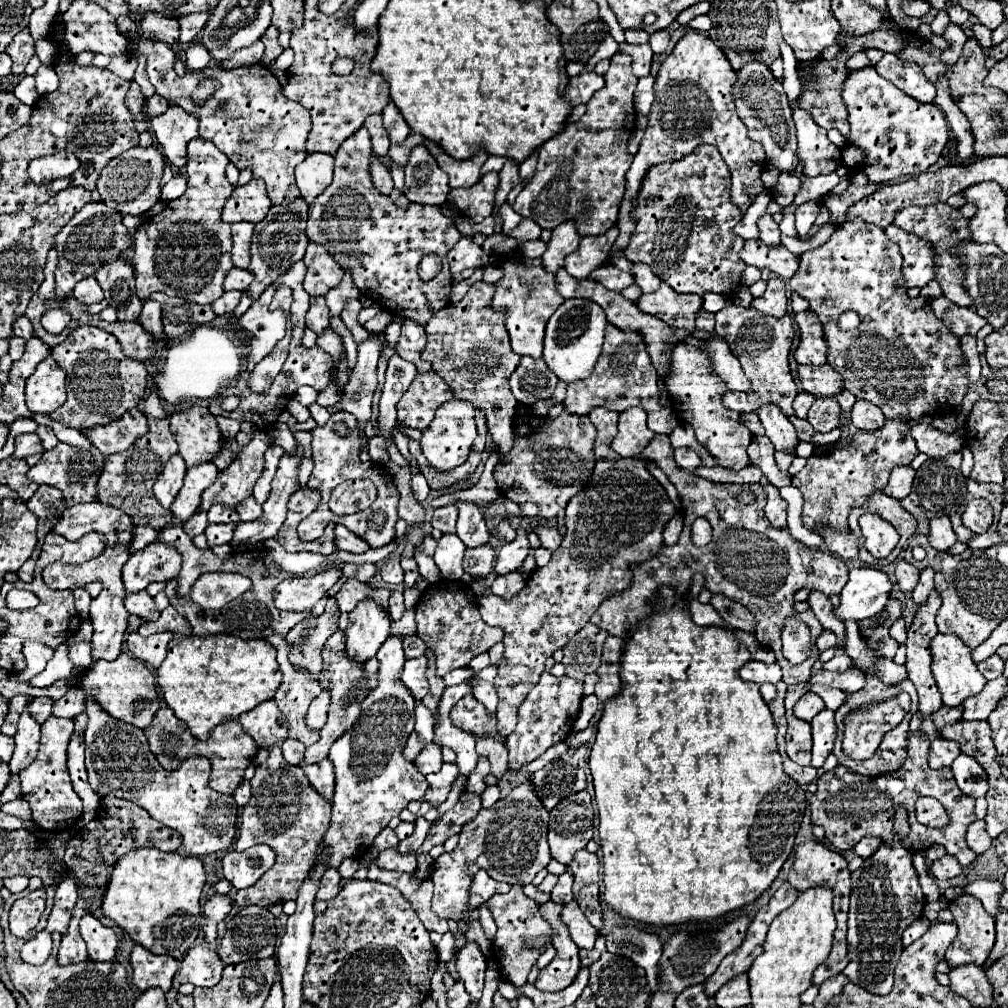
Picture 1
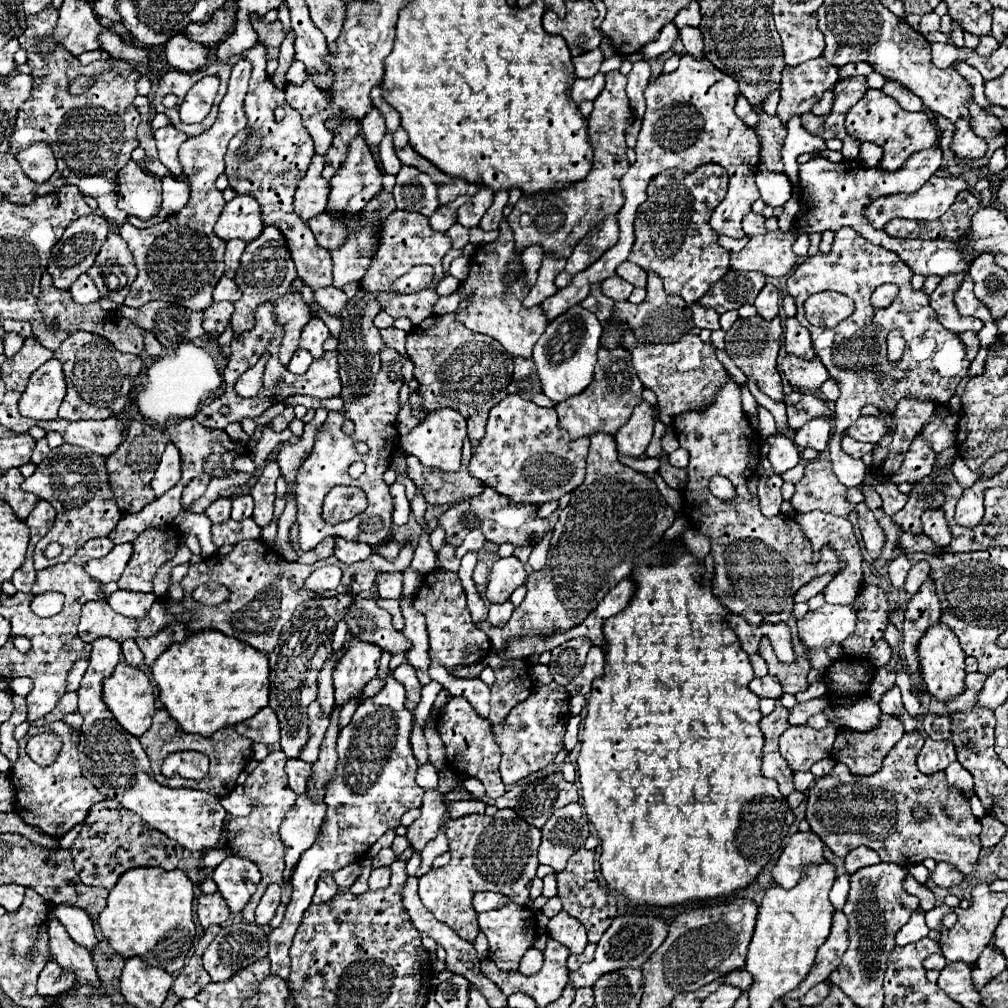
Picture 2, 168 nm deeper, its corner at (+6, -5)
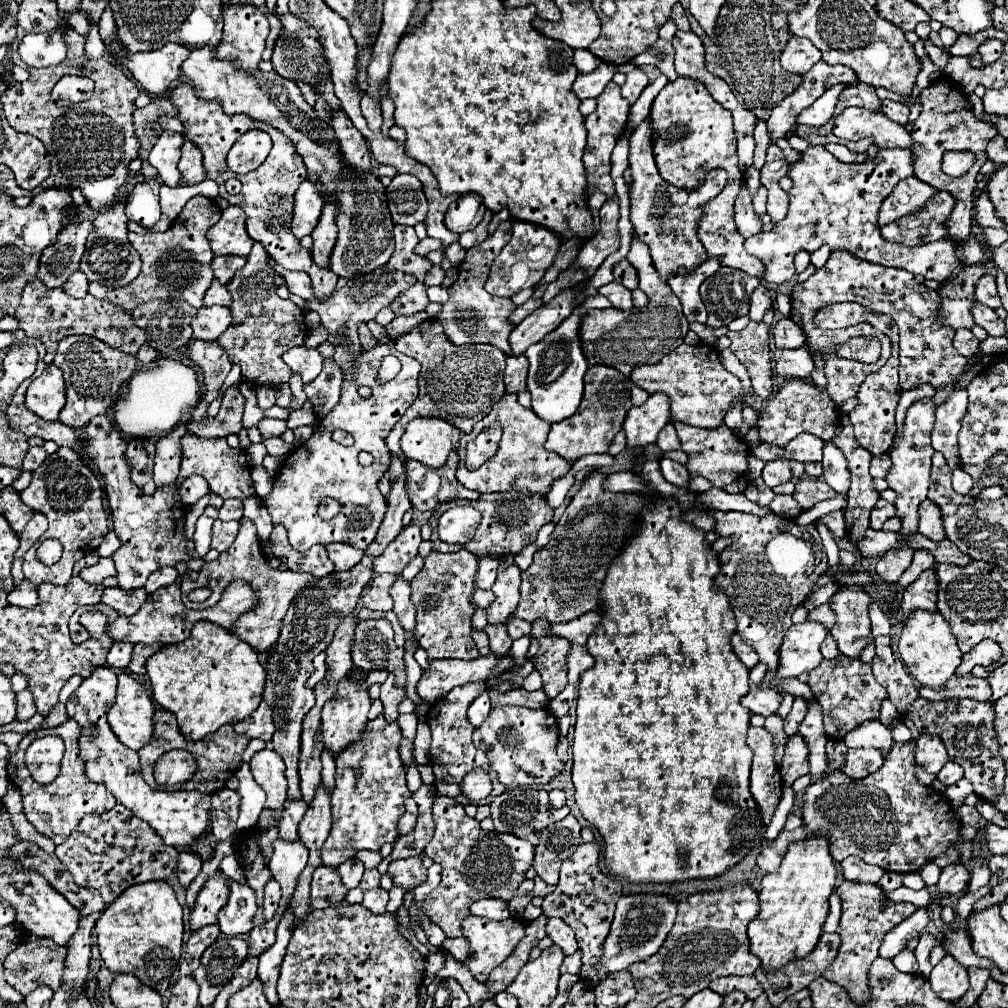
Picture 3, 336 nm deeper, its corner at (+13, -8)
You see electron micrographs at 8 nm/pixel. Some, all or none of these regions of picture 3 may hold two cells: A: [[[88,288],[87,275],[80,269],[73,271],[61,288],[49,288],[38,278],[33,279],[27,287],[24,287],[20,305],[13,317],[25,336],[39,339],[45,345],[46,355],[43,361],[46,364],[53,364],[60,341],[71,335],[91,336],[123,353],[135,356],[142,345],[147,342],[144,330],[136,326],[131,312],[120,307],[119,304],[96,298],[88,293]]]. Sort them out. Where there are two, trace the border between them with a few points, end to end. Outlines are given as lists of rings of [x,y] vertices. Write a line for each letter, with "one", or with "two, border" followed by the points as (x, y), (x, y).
A: two, border (60, 288), (68, 294), (77, 297), (88, 293)

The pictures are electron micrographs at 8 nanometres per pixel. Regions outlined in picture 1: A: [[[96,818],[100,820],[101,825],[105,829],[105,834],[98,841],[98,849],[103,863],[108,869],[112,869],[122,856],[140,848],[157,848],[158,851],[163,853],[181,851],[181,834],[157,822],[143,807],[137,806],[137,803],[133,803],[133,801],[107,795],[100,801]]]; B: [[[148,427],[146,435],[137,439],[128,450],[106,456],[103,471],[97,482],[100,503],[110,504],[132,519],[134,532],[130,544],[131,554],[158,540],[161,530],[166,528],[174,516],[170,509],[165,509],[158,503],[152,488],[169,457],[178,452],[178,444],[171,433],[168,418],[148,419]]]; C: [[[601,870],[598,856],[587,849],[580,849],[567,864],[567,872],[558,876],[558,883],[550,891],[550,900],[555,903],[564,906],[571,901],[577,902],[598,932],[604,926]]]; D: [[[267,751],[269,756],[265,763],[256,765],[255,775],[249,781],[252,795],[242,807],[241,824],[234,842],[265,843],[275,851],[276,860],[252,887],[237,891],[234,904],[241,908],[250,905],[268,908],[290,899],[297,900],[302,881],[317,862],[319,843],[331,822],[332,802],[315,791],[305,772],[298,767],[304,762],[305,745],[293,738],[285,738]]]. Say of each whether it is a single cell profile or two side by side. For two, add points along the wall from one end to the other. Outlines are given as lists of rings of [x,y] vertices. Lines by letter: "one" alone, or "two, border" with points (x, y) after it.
A: one
B: two, border (134, 526), (149, 524), (160, 530)
C: two, border (567, 872), (572, 876), (571, 894), (574, 900)
D: two, border (280, 744), (282, 757), (287, 762), (297, 766)

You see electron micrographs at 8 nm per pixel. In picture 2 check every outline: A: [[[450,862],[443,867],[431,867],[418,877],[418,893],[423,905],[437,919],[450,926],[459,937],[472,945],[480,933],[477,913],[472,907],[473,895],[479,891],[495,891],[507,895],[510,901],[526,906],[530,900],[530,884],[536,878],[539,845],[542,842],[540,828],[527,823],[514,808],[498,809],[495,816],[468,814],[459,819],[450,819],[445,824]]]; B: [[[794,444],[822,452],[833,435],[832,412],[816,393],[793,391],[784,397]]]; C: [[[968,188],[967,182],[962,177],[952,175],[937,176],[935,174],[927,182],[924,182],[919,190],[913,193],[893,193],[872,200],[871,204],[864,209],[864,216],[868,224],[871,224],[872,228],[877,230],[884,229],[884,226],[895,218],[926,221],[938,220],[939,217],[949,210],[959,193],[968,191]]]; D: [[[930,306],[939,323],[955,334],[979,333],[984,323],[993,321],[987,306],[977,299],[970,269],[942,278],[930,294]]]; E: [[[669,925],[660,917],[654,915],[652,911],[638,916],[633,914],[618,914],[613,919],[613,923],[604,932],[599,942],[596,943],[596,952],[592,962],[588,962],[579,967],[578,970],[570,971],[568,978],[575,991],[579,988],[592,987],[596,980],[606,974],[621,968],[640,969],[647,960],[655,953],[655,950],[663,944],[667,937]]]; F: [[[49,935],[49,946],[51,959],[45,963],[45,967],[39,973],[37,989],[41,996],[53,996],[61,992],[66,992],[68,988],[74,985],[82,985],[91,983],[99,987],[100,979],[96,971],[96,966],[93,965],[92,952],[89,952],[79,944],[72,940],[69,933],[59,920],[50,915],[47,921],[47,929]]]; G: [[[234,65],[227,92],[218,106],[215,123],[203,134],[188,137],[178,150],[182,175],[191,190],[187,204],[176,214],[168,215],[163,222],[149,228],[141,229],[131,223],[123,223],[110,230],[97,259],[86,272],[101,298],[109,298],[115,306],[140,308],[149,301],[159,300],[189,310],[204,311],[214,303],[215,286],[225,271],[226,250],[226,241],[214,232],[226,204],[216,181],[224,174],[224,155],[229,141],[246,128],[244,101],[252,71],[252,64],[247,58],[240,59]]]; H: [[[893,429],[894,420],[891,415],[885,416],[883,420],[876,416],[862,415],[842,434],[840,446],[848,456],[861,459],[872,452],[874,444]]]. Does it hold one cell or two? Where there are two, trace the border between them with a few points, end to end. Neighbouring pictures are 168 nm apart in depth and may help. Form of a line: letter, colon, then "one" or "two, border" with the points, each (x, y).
A: one
B: two, border (831, 418), (822, 415), (812, 417), (793, 432)
C: one
D: two, border (964, 273), (953, 293), (954, 306), (961, 315), (976, 317), (983, 323)
E: one
F: two, border (51, 959), (54, 959), (75, 974), (75, 984)
G: two, border (116, 229), (131, 252), (134, 266), (137, 270), (124, 298), (124, 304)
H: two, border (845, 434), (859, 441), (873, 444)

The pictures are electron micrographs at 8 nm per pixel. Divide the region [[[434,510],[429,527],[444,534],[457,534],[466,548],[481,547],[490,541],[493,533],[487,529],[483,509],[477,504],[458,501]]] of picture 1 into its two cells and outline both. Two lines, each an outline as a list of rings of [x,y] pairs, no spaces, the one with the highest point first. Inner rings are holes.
[[[458,501],[456,506],[458,510],[456,534],[466,548],[481,547],[488,543],[493,533],[487,529],[483,509],[467,501]]]
[[[456,504],[434,509],[429,527],[442,531],[444,534],[456,534],[458,510]]]

